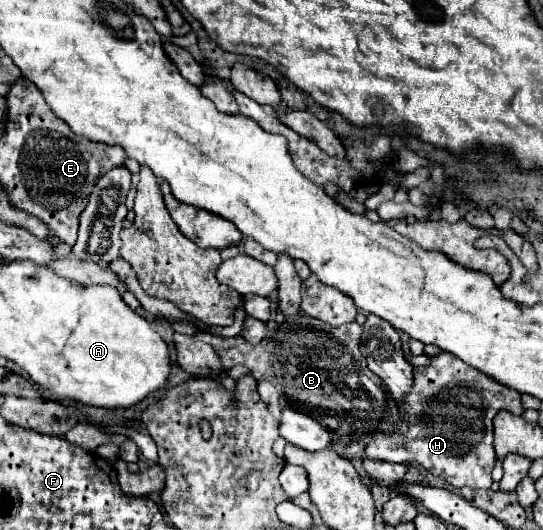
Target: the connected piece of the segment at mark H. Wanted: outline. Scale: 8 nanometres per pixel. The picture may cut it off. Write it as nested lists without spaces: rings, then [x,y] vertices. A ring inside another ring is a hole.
[[[437,354],[429,366],[415,368],[413,392],[403,404],[405,420],[391,434],[373,438],[365,454],[375,460],[409,462],[417,460],[429,472],[455,488],[489,488],[495,466],[493,452],[493,418],[499,410],[521,412],[521,396],[513,388],[499,384],[477,368],[461,362],[453,354]],[[413,434],[417,434],[413,438]]]

